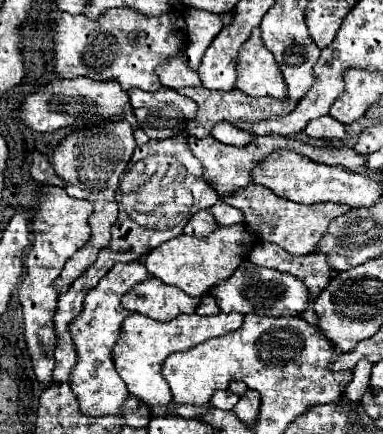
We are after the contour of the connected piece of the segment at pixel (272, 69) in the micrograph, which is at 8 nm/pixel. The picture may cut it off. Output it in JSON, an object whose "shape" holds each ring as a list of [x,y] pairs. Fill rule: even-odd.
{"shape":[[[257,26],[249,40],[241,46],[237,58],[237,82],[235,88],[247,96],[271,96],[285,98],[285,82],[273,54],[263,46],[261,28]]]}

